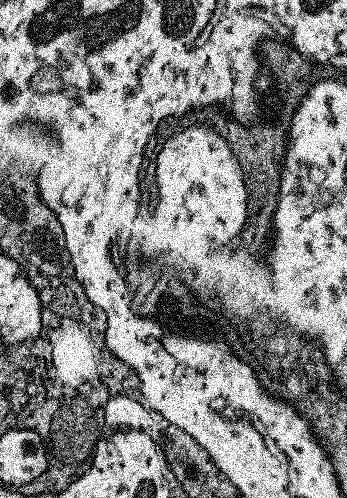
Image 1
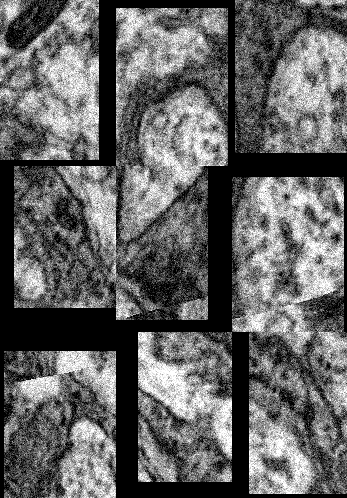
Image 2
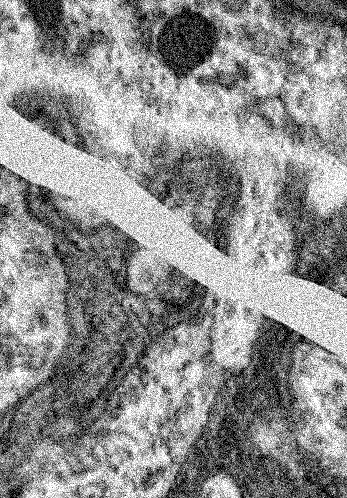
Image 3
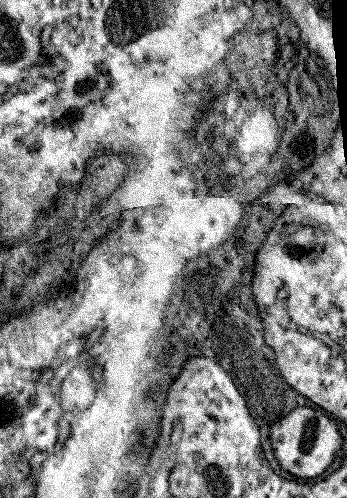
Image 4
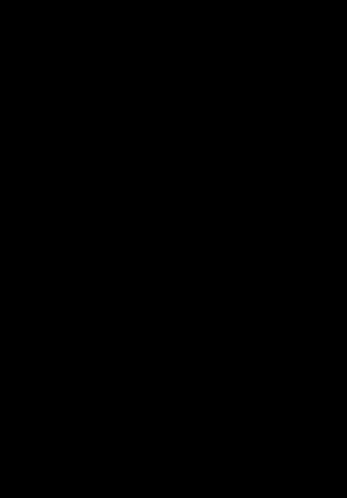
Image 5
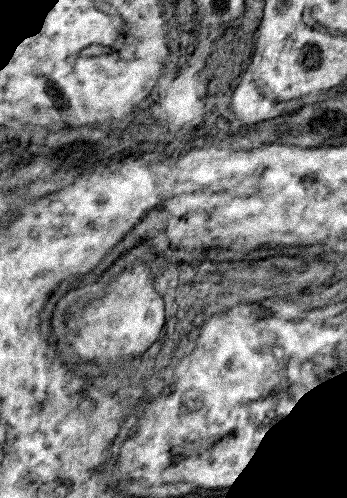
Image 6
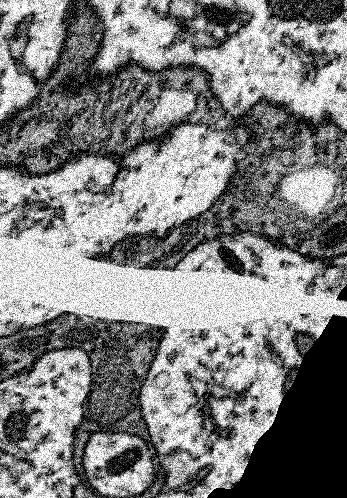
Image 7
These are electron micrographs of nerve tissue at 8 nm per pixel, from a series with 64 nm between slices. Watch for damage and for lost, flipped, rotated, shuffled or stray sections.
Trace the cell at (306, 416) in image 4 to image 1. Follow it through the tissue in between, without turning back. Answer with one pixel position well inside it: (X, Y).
(19, 458)

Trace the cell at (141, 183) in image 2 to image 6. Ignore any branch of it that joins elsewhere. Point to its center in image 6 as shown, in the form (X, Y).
(131, 316)

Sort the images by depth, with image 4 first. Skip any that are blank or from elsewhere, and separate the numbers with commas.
4, 7, 3, 6, 1, 2

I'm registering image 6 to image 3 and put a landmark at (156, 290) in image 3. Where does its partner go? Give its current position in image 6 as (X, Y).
(152, 296)

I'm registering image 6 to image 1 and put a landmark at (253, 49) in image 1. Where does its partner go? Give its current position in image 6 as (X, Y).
(56, 457)

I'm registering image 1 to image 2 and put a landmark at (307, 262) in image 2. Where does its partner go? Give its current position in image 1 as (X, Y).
(331, 278)

